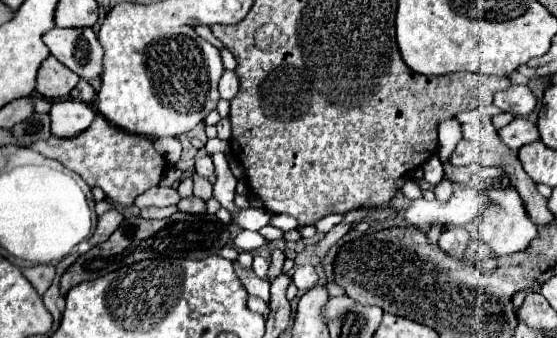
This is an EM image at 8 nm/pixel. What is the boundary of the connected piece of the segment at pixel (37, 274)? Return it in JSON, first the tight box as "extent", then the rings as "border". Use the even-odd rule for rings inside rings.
{"extent":[22,265,56,295],"border":[[[36,265],[36,267],[22,269],[22,273],[36,287],[36,291],[40,295],[44,295],[46,289],[52,285],[52,279],[54,279],[56,269],[54,269],[54,265]]]}

